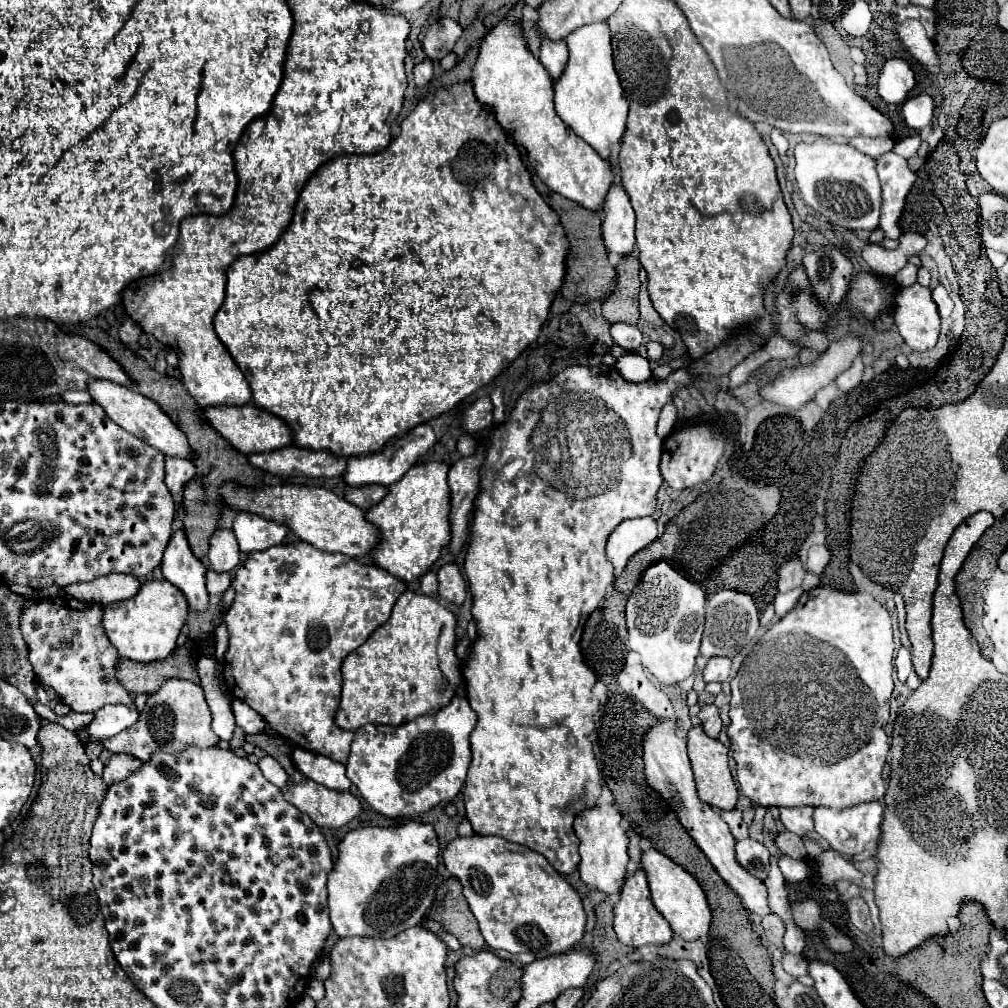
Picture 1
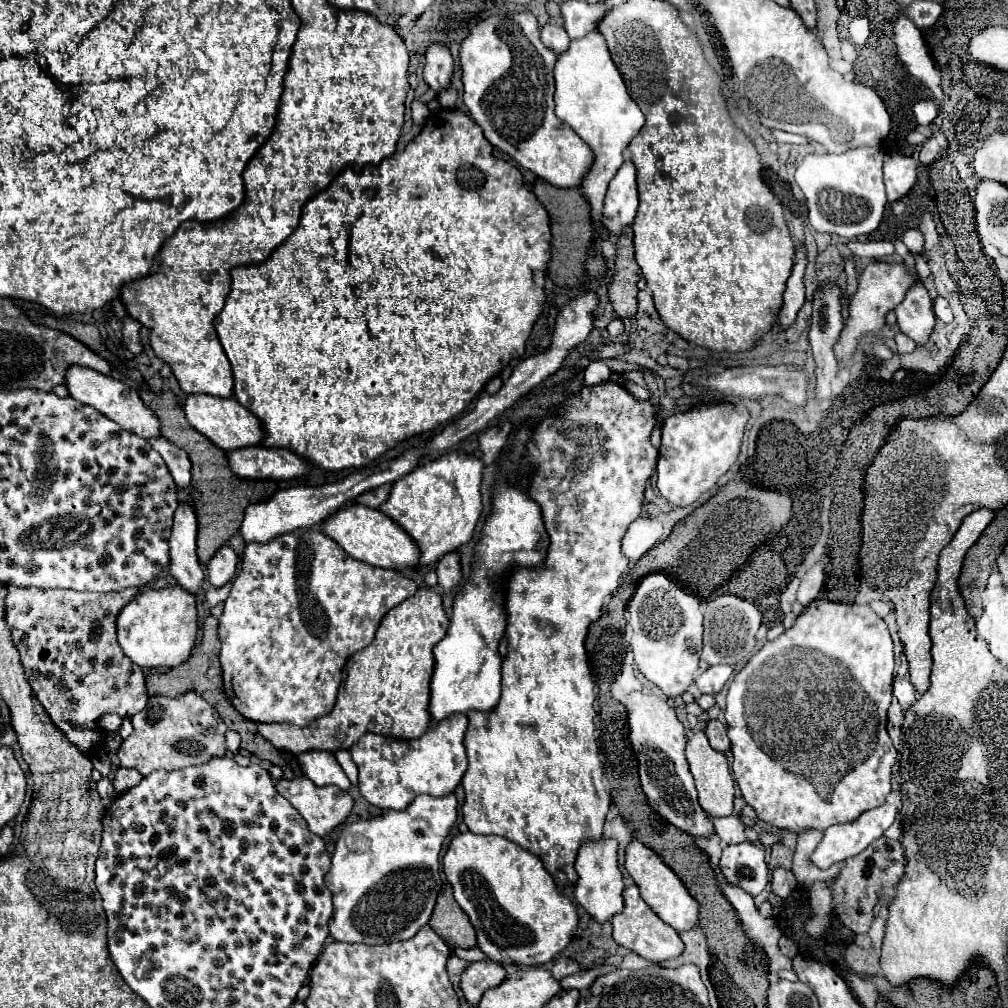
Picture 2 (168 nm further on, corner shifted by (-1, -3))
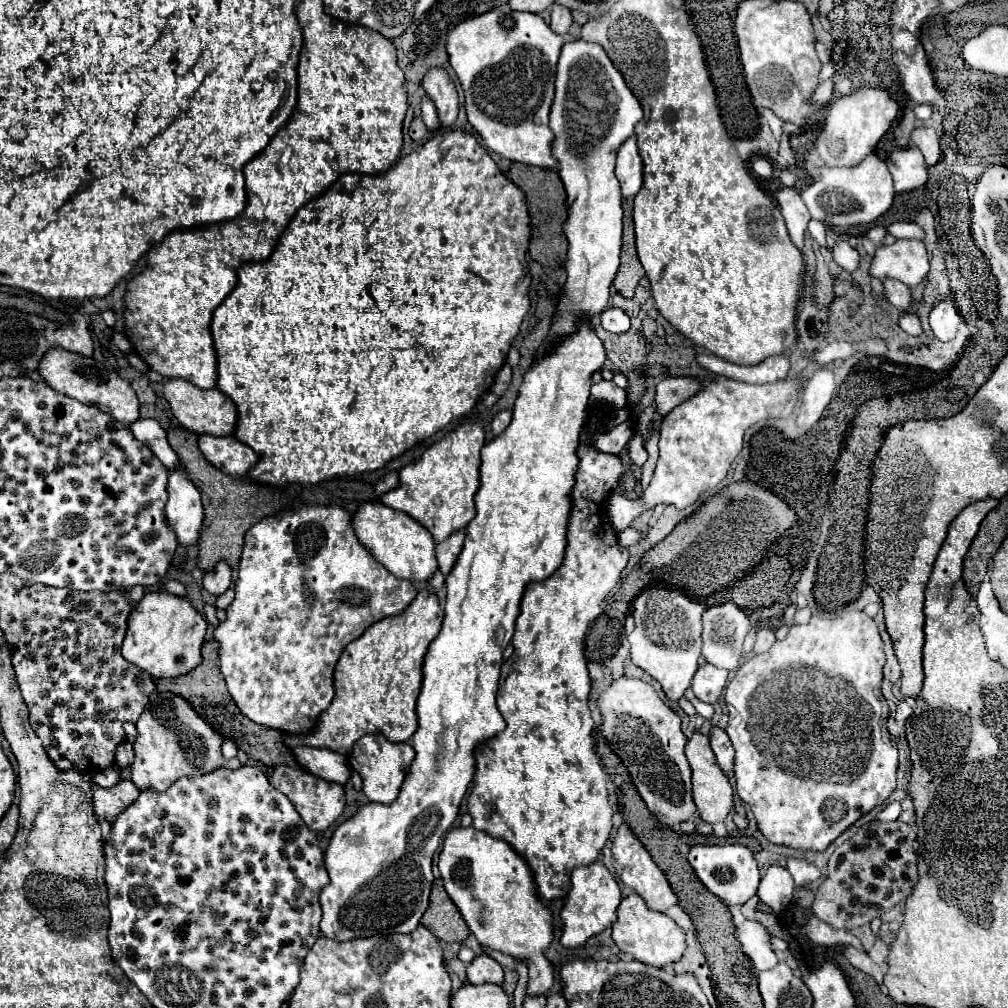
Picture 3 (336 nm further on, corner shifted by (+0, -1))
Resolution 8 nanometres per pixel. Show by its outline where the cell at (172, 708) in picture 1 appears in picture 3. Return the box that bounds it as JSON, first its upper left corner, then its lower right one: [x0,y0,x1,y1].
[131,690,229,792]

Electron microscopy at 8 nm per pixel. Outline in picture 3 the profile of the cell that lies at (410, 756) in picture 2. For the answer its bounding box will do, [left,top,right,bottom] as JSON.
[349,734,415,804]

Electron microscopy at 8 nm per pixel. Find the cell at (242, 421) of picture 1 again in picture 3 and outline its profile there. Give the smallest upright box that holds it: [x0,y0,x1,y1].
[165,378,237,436]

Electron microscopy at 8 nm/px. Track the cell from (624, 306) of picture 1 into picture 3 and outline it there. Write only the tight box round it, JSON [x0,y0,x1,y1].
[613,200,641,298]

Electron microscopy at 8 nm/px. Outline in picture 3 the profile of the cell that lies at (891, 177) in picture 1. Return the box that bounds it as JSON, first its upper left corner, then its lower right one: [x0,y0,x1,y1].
[885,146,927,192]

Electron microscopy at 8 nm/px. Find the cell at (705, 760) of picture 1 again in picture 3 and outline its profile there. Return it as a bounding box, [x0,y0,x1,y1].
[685,732,733,824]

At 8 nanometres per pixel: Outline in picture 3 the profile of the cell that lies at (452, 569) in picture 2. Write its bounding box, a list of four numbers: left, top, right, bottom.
[435,530,465,576]

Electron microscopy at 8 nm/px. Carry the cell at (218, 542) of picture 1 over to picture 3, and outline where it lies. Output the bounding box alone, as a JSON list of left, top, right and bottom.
[203,562,231,596]

